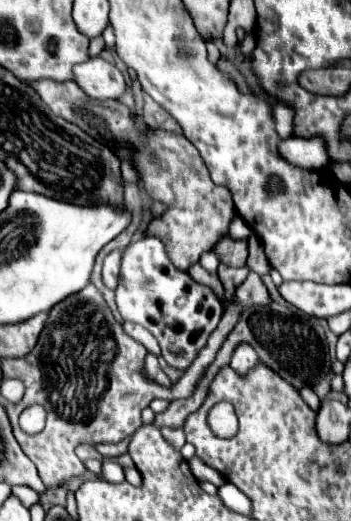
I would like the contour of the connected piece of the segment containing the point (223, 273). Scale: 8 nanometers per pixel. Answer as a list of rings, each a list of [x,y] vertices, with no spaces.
[[[219,264],[217,274],[219,274],[219,280],[221,280],[223,288],[225,288],[227,302],[235,302],[235,288],[247,278],[247,270],[249,268],[229,268],[229,266]]]

